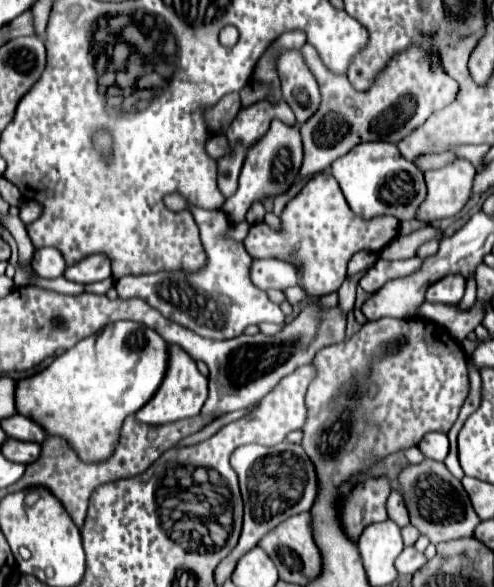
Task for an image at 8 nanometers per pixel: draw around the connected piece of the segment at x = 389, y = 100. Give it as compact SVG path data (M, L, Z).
M305 44L301 52L309 70L317 78L321 104L301 126L303 164L299 176L329 168L337 158L361 142L385 140L397 144L415 126L421 126L433 112L451 104L457 94L455 80L445 74L439 64L439 54L433 48L407 48L407 52L399 52L399 56L395 56L395 60L383 68L383 76L375 80L375 88L369 88L367 92L357 92L351 88L347 76L335 76L331 70L327 70L311 44Z

